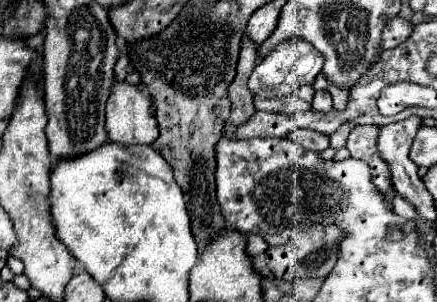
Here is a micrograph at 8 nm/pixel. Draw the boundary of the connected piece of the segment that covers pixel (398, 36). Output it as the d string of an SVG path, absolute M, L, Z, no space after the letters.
M395 16L395 18L393 18L391 22L387 22L387 26L383 28L381 48L383 48L383 50L389 50L389 48L399 46L401 42L405 42L405 40L409 38L411 32L413 32L413 26L411 26L407 20Z

